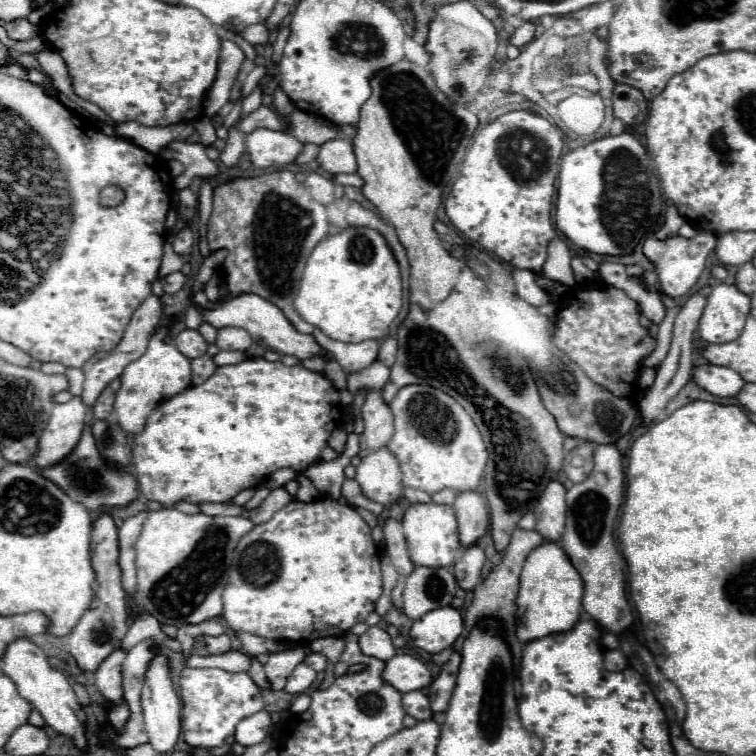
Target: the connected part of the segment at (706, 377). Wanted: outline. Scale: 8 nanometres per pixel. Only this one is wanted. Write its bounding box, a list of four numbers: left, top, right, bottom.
[694,365,744,397]

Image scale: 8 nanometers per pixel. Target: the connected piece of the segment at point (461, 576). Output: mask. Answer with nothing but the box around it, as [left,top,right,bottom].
[454,545,486,591]

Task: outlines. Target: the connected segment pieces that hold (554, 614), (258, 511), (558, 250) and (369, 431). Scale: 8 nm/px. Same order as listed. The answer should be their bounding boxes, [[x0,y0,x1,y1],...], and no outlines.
[[516,541,582,643],[248,487,292,525],[542,239,576,287],[360,391,394,455]]

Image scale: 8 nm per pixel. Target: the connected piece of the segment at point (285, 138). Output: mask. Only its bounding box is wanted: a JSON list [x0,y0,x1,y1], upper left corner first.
[246,129,304,169]

